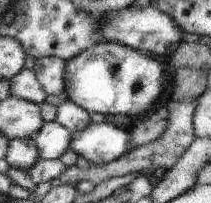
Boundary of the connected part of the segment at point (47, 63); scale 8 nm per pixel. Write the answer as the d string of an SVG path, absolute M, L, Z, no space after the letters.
M56 56L35 58L32 71L36 74L41 88L47 95L64 93L64 74L66 62Z

